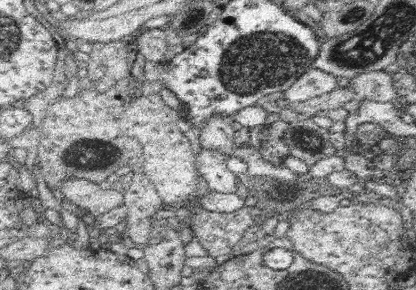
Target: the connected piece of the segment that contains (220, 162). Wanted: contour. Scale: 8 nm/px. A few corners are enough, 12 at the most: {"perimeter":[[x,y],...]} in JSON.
{"perimeter":[[219,150],[196,156],[212,192],[236,192],[236,176]]}

